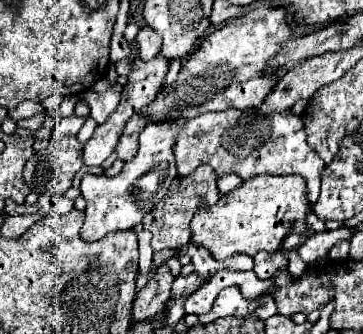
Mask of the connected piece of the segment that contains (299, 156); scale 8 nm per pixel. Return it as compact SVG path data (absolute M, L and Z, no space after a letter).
M231 108L197 116L189 120L177 136L175 158L179 176L189 176L201 164L209 164L219 176L237 174L243 180L263 174L301 174L307 180L311 204L317 202L319 180L325 168L325 162L305 142L303 118L293 116L289 110L275 112L273 116L257 116L253 110Z

